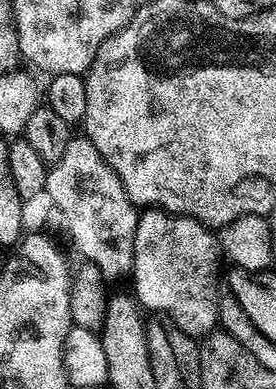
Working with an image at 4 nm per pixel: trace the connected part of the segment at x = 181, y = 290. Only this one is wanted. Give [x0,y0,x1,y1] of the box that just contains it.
[131,209,219,337]

